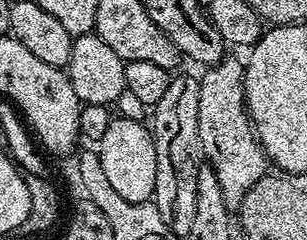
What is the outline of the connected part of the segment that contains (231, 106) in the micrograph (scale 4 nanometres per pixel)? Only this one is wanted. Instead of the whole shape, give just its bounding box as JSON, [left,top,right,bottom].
[197,56,269,208]

